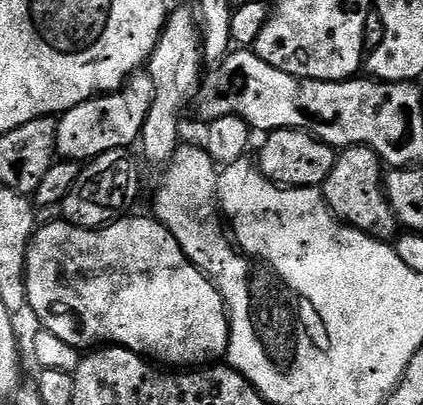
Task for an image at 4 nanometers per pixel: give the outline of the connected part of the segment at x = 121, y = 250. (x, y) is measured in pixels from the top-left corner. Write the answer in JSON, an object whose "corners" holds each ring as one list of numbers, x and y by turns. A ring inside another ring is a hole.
{"corners":[[131,215,120,216,110,225,103,226,102,229,81,229,63,219,58,219,59,221,45,226,44,229,42,226,32,236,31,244,27,250,27,304,30,312,35,312,35,317,40,321,39,325,44,330,76,347,84,347,83,345,99,347,106,343,111,347,132,349,135,353,148,359,154,359,156,362,164,361,164,363,159,363,167,367,211,367,222,362,227,356,227,348,231,338,231,322,227,319,227,305,223,302,223,296,215,288,210,277,206,273,202,273,184,255,181,243,177,243,177,239,158,219,151,215,148,217,127,216]]}

